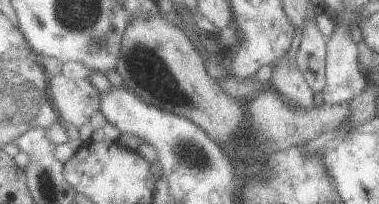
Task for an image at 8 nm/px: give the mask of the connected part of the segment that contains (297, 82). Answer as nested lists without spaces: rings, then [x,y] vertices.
[[[288,56],[275,65],[276,69],[270,77],[285,103],[299,111],[311,111],[316,108],[315,92],[309,85],[305,74],[298,68],[297,58],[289,62]]]

